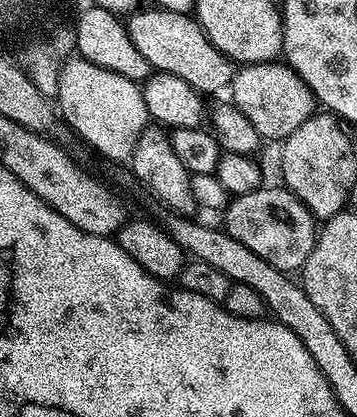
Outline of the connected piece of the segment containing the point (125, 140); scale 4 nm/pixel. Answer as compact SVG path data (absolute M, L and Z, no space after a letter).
M74 55L62 66L58 76L58 92L56 94L56 109L63 122L67 121L78 132L82 141L87 141L96 152L110 161L129 162L134 154L136 139L151 124L148 108L144 103L142 86L132 79L124 79L124 75L116 75L116 71L108 71L104 67L96 67L96 63L88 63L88 59Z

